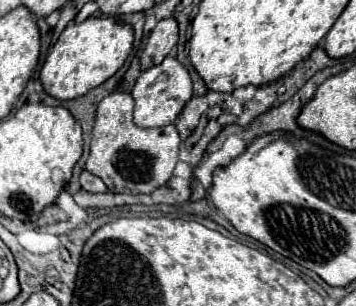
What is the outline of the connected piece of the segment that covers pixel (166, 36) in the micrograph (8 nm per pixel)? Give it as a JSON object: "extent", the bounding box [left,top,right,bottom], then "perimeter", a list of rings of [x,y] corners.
{"extent":[140,18,178,70],"perimeter":[[[164,18],[156,24],[154,32],[148,36],[146,48],[140,56],[142,70],[148,70],[160,64],[178,42],[178,22],[174,18]]]}

